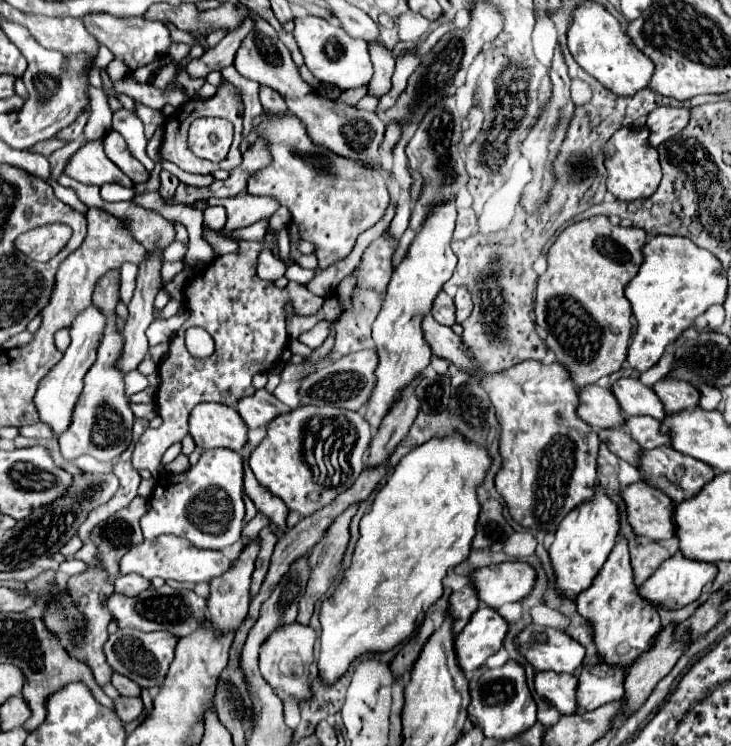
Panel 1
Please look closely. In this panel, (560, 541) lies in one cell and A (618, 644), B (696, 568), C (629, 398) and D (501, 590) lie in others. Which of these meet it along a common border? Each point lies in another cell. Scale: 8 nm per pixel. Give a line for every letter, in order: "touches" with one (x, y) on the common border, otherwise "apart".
A: touches (598, 570)
B: apart
C: apart
D: apart

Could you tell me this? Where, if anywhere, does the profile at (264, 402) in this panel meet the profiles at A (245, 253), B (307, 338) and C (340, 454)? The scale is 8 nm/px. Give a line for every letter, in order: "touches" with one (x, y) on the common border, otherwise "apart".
A: touches (246, 396)
B: apart
C: touches (279, 415)

